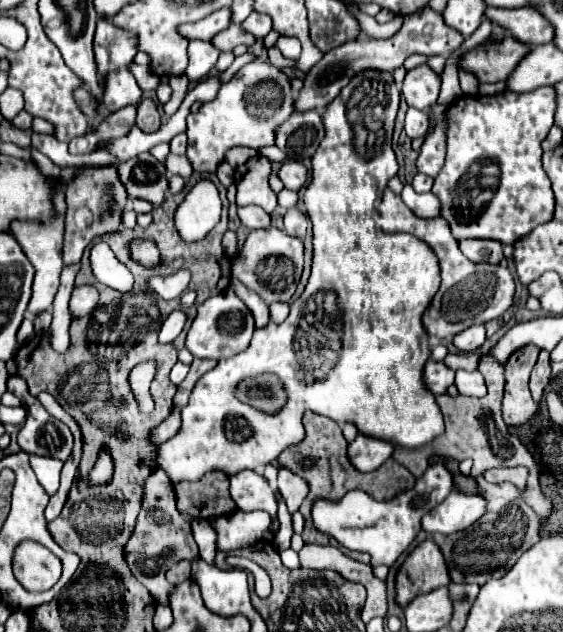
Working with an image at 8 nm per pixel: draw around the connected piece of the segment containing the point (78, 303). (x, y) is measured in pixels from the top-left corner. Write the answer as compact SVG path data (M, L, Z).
M78 286L72 290L70 314L72 318L82 318L98 306L98 290L94 286Z

